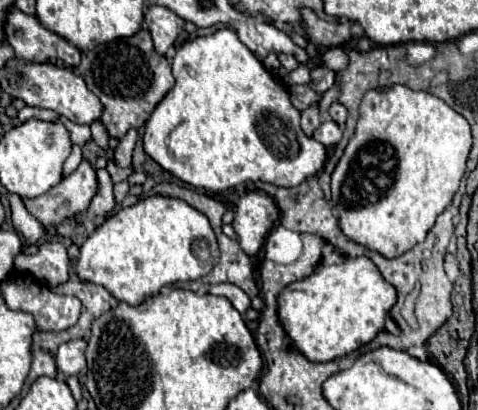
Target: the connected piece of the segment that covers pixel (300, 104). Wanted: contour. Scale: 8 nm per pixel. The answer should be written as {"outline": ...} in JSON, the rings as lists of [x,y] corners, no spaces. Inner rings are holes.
{"outline":[[[301,84],[301,86],[291,86],[289,88],[289,96],[291,96],[291,102],[293,102],[293,106],[299,110],[299,112],[303,112],[303,110],[307,110],[309,106],[313,106],[313,104],[317,104],[319,100],[321,100],[321,94],[317,94],[315,90],[311,90],[307,84]]]}

